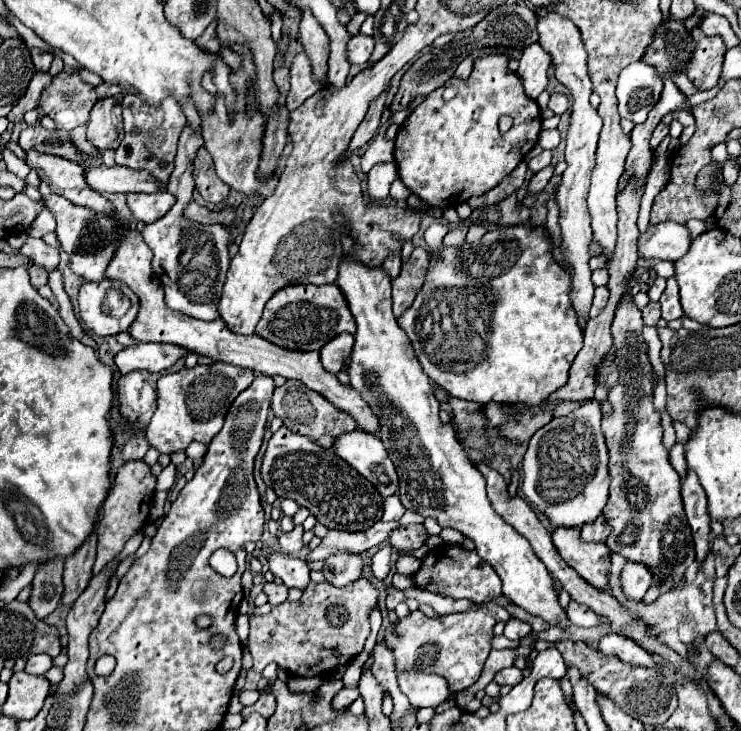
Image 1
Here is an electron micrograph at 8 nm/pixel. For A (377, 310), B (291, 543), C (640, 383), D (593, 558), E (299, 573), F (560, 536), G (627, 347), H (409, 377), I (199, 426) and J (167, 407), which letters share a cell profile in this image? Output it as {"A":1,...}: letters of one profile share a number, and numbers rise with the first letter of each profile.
{"A":1,"B":2,"C":3,"D":4,"E":5,"F":4,"G":3,"H":1,"I":6,"J":6}

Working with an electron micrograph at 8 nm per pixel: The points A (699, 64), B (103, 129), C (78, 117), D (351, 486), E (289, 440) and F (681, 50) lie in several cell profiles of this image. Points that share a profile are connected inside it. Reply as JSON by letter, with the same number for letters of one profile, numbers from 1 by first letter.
{"A":1,"B":2,"C":3,"D":4,"E":4,"F":5}

